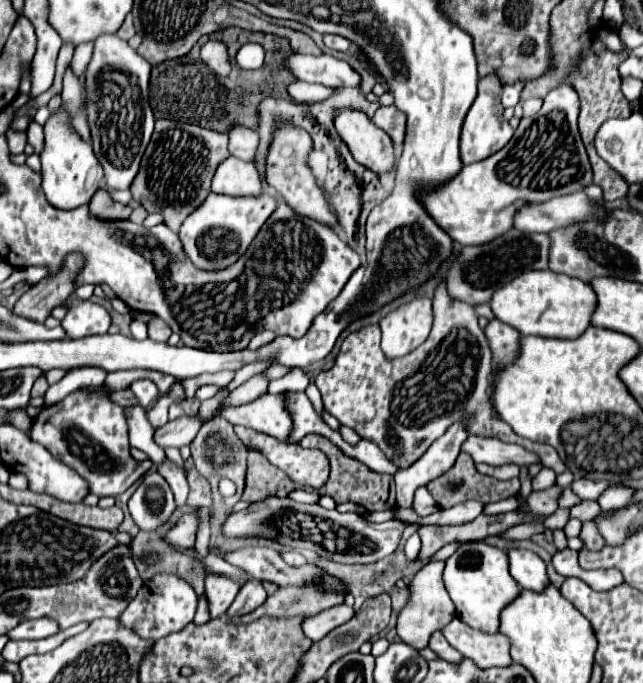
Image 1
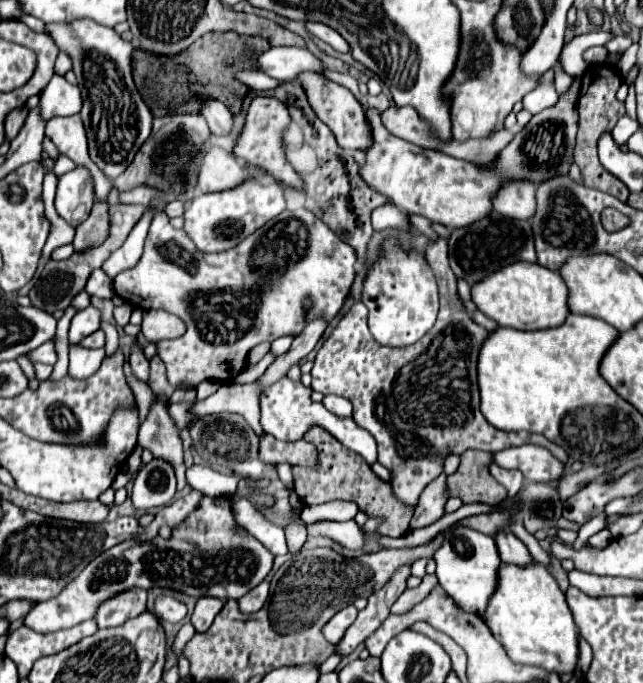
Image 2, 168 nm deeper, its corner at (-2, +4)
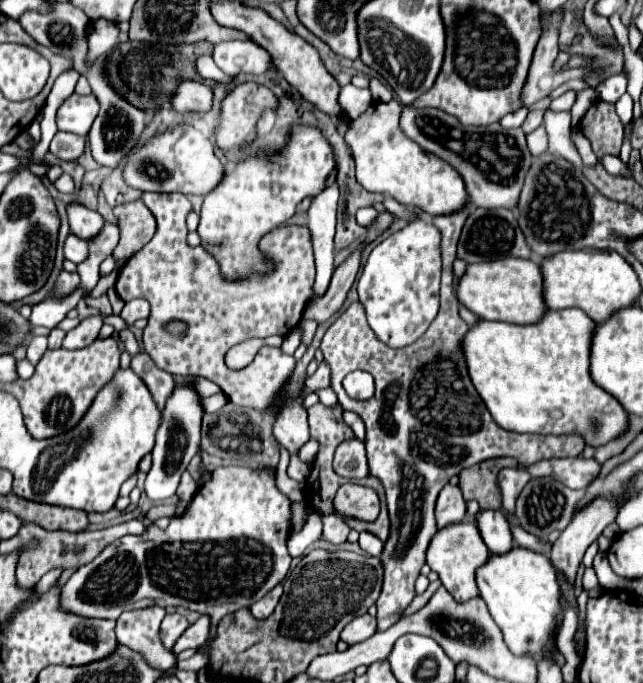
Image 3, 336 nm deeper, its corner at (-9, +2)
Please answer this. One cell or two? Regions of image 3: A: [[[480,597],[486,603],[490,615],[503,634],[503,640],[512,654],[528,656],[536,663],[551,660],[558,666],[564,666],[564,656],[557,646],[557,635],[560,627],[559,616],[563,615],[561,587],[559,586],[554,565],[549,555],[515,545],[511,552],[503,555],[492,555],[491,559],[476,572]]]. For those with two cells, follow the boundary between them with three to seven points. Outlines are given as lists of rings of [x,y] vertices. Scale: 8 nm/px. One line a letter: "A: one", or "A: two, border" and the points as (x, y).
A: one

